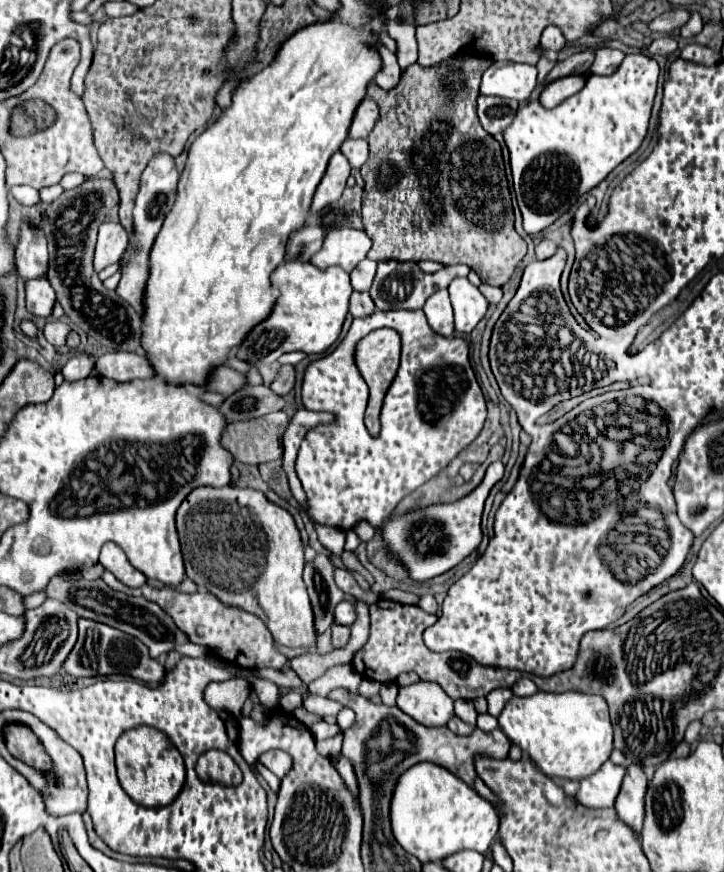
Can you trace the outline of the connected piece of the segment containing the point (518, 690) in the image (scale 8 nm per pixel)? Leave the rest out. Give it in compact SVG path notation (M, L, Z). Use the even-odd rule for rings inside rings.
M521 677L513 687L513 693L515 695L523 695L523 697L527 697L527 695L533 695L533 693L537 693L539 691L539 687L529 679L529 677Z

